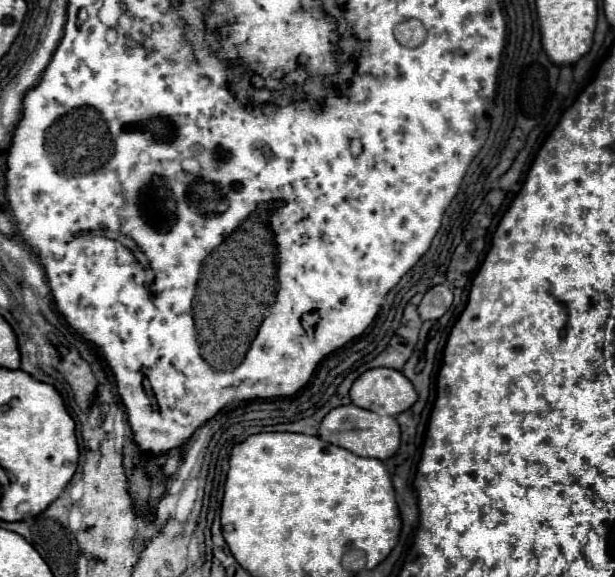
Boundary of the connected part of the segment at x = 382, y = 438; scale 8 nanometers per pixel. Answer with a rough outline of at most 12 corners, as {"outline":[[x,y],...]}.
{"outline":[[357,405],[333,409],[323,441],[359,457],[393,457],[395,417]]}

